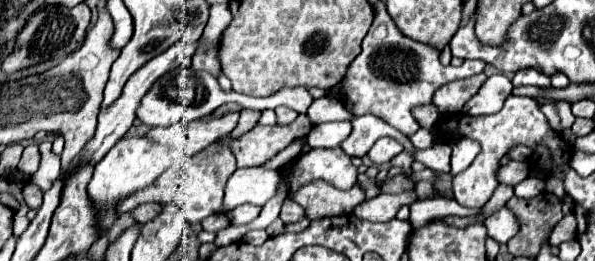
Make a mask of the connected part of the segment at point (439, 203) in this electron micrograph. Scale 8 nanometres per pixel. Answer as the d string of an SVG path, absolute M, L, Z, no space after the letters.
M437 197L418 200L410 206L410 223L414 229L438 218L446 216L473 216L478 214L478 209L467 208L459 205L454 198Z

